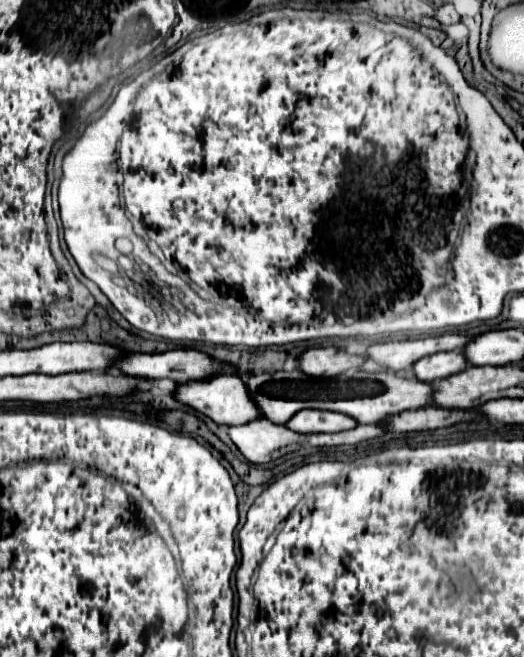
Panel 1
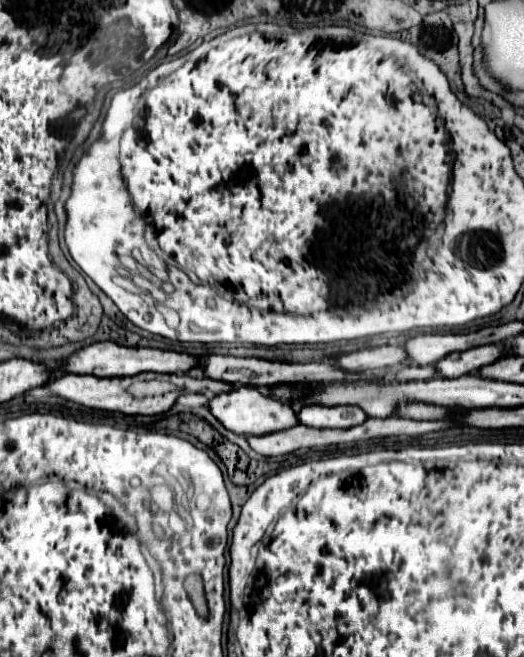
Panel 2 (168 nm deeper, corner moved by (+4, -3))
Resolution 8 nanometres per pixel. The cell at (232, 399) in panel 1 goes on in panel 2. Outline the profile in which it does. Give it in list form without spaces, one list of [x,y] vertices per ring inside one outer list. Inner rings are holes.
[[[238,385],[236,391],[216,395],[214,401],[210,401],[210,411],[218,421],[222,421],[226,429],[240,435],[268,435],[268,433],[298,425],[296,413],[292,411],[292,407],[288,407],[288,403],[266,397],[256,387],[244,387],[244,385],[242,387]]]

